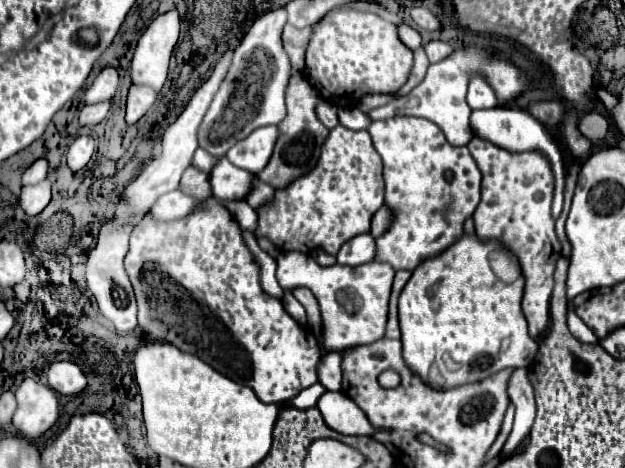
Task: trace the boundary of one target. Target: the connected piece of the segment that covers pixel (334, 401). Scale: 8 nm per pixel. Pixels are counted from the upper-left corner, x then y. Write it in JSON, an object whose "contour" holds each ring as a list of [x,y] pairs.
{"contour":[[[325,391],[317,401],[317,407],[325,419],[325,425],[343,435],[365,435],[373,437],[375,429],[359,405],[345,393]]]}

